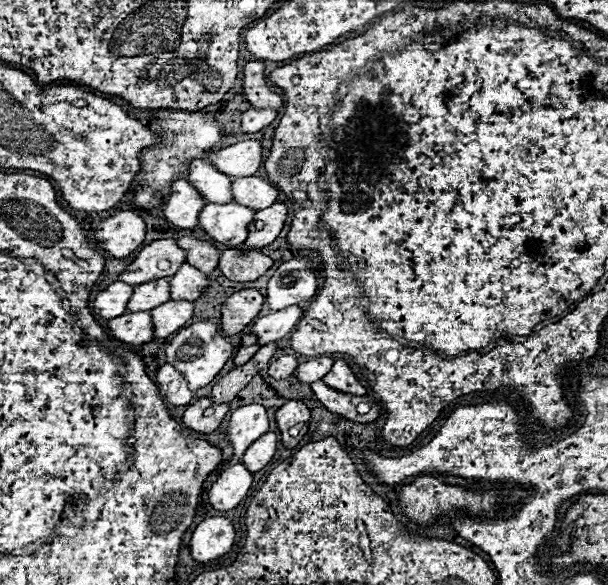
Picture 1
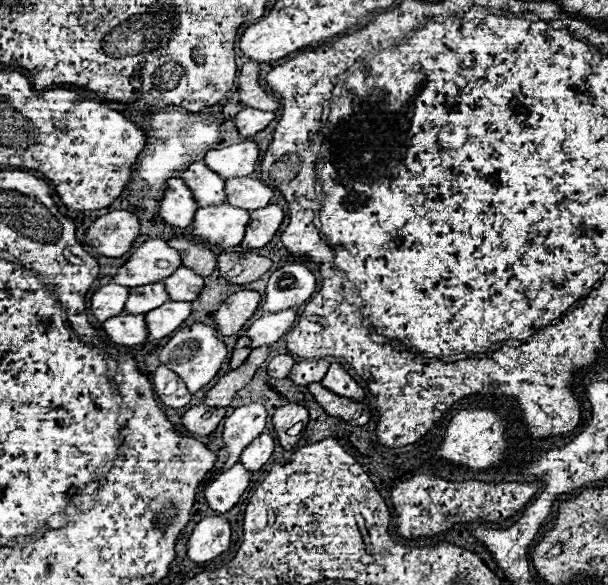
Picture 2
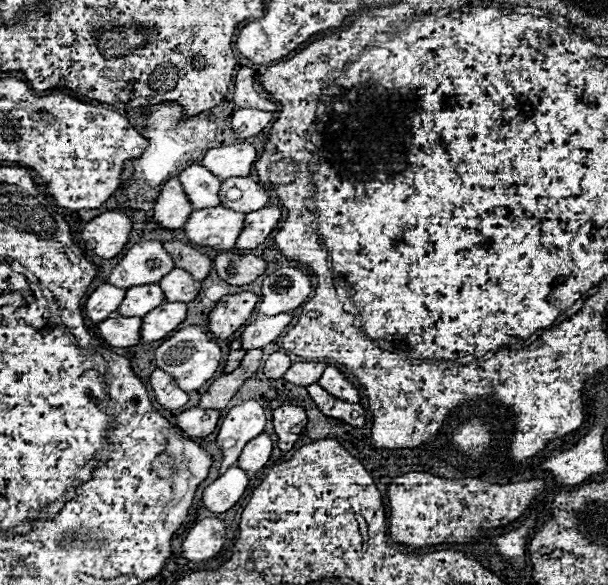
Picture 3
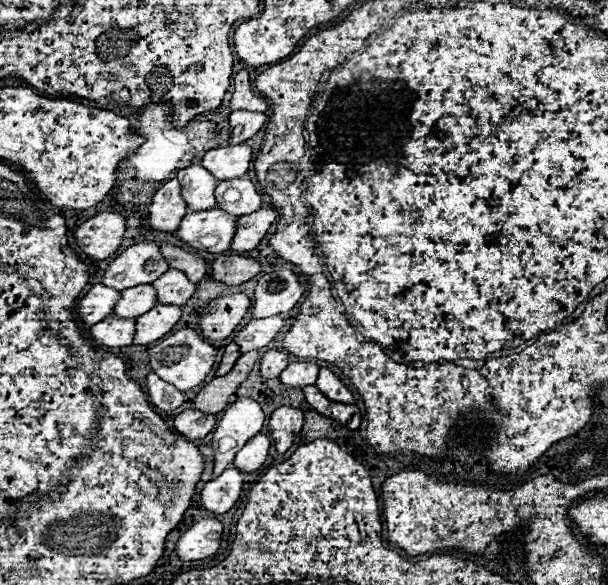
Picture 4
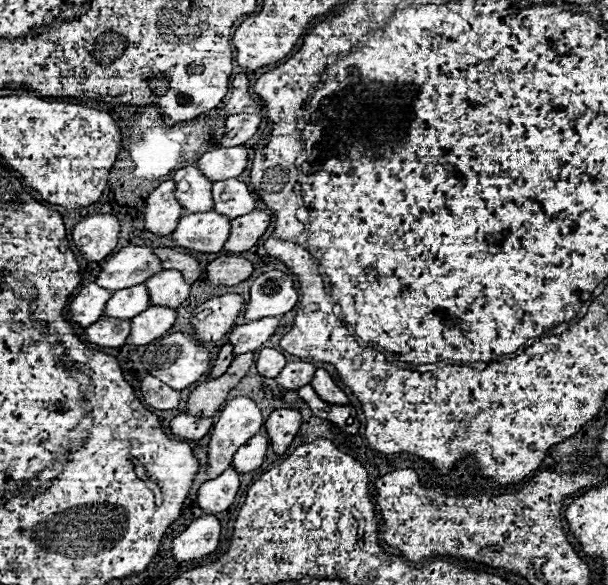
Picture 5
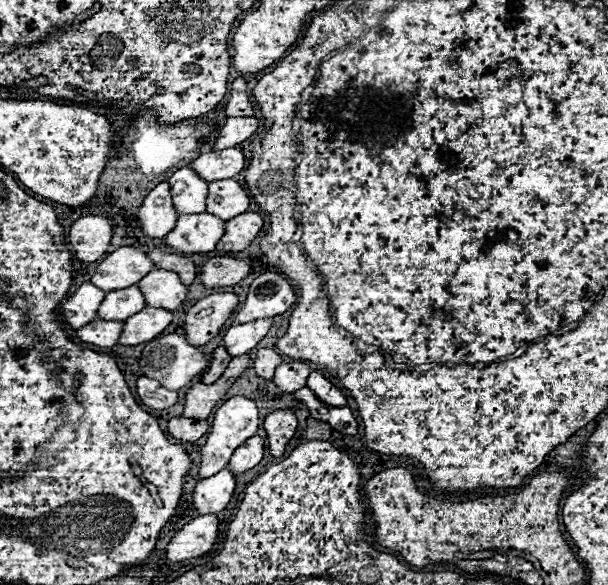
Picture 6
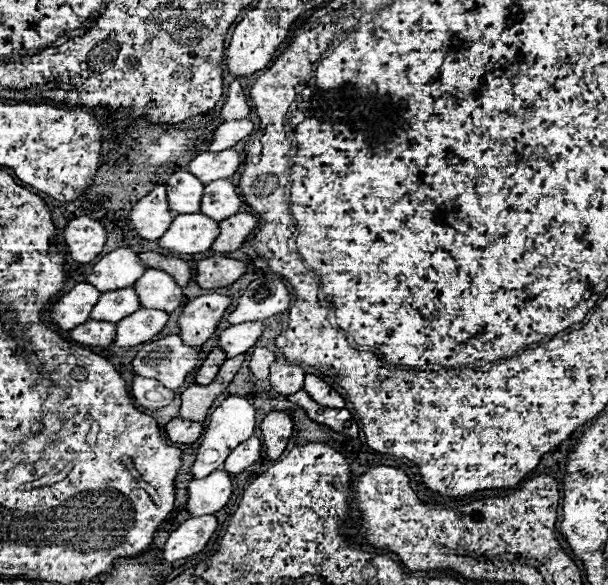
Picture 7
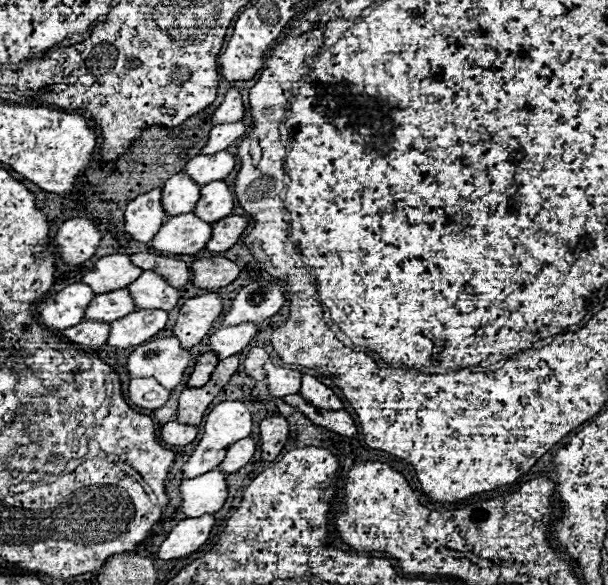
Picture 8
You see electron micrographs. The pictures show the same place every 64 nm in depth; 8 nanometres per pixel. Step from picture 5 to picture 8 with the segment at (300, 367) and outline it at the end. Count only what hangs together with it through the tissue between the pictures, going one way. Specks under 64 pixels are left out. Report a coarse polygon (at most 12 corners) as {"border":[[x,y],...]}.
{"border":[[264,364],[268,390],[274,396],[296,394],[302,372]]}

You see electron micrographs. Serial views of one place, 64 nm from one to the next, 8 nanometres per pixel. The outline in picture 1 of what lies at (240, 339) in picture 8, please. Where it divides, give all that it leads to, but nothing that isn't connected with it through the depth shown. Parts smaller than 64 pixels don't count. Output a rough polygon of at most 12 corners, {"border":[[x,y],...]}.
{"border":[[288,306],[258,318],[260,344],[278,342],[296,328],[304,310]]}

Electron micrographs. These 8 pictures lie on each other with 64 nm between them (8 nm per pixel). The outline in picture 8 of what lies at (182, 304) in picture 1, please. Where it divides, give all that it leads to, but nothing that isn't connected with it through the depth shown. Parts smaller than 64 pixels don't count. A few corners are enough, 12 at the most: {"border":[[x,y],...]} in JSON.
{"border":[[136,310],[112,322],[108,344],[148,342],[166,324],[164,310]]}

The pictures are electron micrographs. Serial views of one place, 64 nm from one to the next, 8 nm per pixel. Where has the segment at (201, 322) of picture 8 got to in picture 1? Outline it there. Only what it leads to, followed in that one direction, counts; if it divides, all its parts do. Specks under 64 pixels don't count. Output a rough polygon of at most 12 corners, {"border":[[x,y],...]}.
{"border":[[234,292],[222,304],[226,336],[242,332],[262,310],[264,296]]}

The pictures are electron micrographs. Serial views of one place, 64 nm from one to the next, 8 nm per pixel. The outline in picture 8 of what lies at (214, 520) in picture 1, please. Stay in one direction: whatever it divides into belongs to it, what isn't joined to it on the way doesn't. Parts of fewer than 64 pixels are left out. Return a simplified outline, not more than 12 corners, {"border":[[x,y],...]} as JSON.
{"border":[[212,514],[180,520],[158,558],[198,552],[206,544]]}

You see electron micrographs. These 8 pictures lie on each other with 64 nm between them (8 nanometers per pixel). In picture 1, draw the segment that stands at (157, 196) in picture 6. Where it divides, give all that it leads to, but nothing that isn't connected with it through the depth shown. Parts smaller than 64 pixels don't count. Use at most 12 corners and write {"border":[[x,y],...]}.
{"border":[[176,180],[164,216],[178,228],[198,224],[204,198]]}

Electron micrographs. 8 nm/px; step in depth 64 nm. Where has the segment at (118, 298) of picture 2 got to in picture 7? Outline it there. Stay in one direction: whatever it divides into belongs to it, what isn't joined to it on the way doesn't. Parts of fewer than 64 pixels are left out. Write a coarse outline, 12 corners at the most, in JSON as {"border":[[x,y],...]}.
{"border":[[80,282],[50,306],[62,330],[88,322],[100,292]]}

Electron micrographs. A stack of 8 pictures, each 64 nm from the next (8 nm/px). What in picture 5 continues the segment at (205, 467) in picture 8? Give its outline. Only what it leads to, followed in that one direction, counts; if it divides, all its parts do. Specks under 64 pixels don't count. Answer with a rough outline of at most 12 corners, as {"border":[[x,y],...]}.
{"border":[[254,400],[224,404],[208,442],[208,478],[262,428]]}

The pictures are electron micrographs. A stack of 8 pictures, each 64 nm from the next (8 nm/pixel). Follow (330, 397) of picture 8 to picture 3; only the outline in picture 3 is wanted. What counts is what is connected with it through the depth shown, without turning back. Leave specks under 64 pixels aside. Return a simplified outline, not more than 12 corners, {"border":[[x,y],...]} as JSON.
{"border":[[328,366],[318,382],[328,394],[360,402],[360,394],[336,366]]}

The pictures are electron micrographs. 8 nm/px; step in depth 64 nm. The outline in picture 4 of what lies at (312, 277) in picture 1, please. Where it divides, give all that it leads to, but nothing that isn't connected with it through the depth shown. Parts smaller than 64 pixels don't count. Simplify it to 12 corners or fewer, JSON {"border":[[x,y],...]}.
{"border":[[292,270],[264,274],[254,318],[288,314],[306,292]]}

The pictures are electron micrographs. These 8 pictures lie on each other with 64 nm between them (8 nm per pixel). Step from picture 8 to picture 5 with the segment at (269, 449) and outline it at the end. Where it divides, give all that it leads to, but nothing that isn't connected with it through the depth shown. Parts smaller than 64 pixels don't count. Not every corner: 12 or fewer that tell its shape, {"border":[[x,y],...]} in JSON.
{"border":[[292,408],[274,410],[266,420],[272,450],[284,454],[302,416]]}

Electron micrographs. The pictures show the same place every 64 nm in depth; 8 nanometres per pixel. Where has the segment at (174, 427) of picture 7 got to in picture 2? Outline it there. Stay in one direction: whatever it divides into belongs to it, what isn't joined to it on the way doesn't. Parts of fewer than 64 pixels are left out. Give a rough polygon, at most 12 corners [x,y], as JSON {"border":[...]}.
{"border":[[204,402],[184,412],[182,424],[194,434],[208,436],[226,416],[226,408]]}

